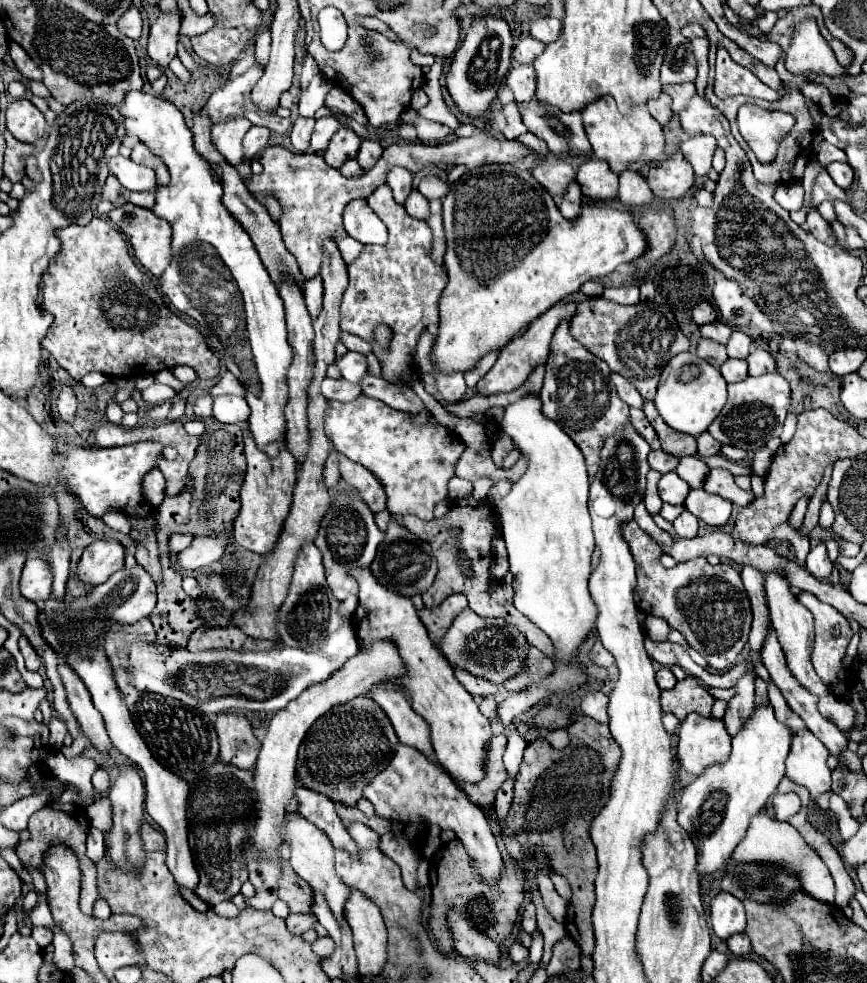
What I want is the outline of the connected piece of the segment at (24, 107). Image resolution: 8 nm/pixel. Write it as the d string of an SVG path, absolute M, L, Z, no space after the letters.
M19 98L7 106L7 130L19 140L35 144L43 138L47 122L43 114L27 100Z

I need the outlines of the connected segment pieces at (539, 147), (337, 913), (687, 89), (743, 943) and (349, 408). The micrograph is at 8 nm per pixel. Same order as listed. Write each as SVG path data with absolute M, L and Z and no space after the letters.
M525 132L525 134L521 134L521 136L517 138L517 142L521 142L523 146L527 146L531 152L535 150L535 154L539 154L541 158L545 158L545 156L549 154L549 150L547 150L547 144L545 144L541 138L537 138L535 134L531 134L531 132Z
M289 814L281 826L281 836L283 842L291 846L291 866L293 870L313 888L313 892L321 892L331 914L335 916L339 928L343 928L343 908L347 898L351 896L351 888L345 886L341 882L341 878L335 872L335 850L331 846L331 842L327 842L327 836L321 830L315 830L315 826L311 826L311 822L307 822L303 816L299 814Z
M695 84L671 86L671 90L667 90L667 94L673 98L673 112L679 114L689 104L689 100L695 96Z
M735 934L735 936L731 936L731 938L727 940L727 946L729 946L731 954L737 956L737 958L747 958L747 956L751 954L751 942L749 942L749 938L747 938L745 934Z
M365 394L347 404L329 402L325 432L333 440L337 452L375 474L385 488L391 516L415 514L421 520L435 518L433 510L447 498L447 484L455 476L455 464L467 448L461 438L445 426L415 424L405 412L393 410Z

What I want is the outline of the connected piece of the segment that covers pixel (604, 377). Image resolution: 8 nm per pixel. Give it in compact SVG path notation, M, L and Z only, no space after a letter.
M567 320L557 326L551 340L551 354L545 364L545 384L539 398L545 418L557 422L565 434L577 442L585 456L589 478L593 480L599 470L599 452L605 440L627 424L629 406L619 400L615 386L611 386L609 366L569 334Z

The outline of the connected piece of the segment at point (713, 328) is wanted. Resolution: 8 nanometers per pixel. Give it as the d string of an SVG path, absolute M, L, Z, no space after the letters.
M713 322L713 324L703 324L699 326L701 330L701 336L703 338L709 338L709 340L715 340L719 344L727 344L729 342L729 336L731 336L731 326L727 326L725 322Z

